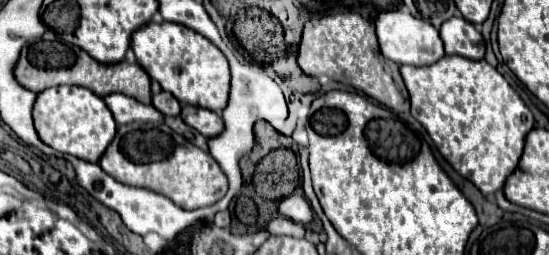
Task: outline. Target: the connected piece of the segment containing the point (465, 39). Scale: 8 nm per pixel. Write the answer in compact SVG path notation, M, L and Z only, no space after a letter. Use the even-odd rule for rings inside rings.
M459 16L443 22L441 40L445 44L445 54L457 54L473 60L479 60L485 56L483 36L475 30L471 22Z

